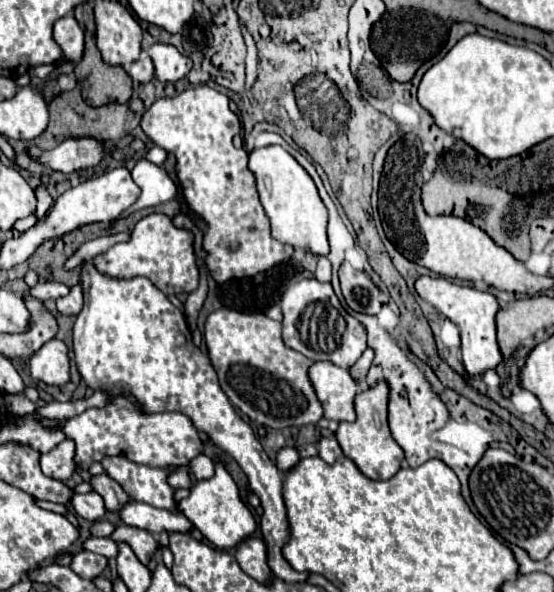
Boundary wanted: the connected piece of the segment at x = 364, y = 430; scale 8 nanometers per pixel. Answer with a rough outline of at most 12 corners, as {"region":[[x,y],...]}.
{"region":[[386,382],[356,394],[340,422],[342,452],[372,480],[392,478],[404,452],[388,428]]}

